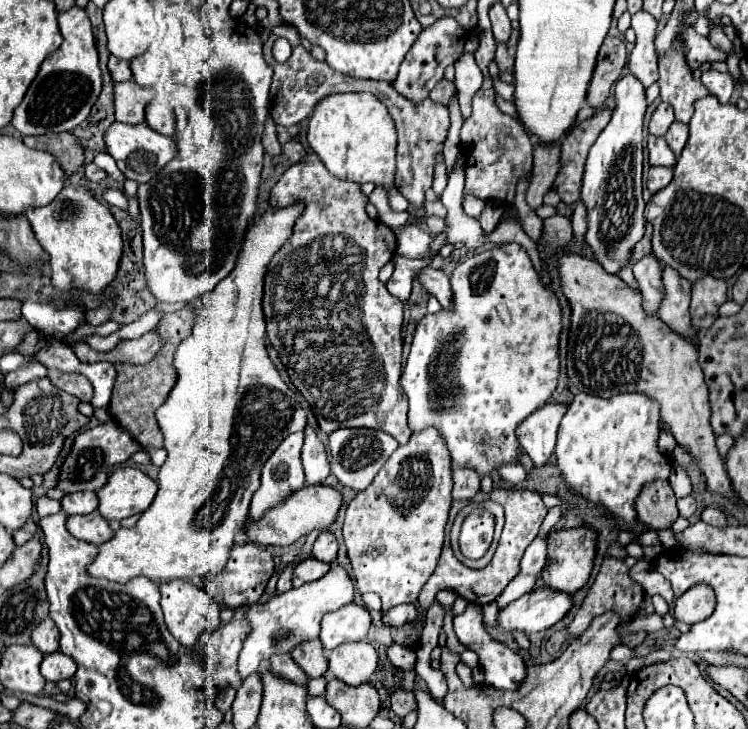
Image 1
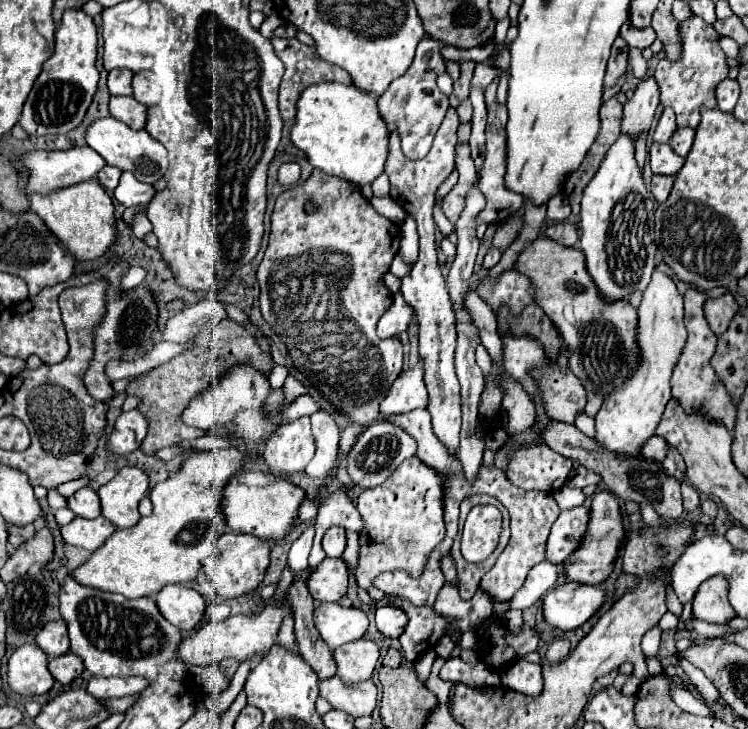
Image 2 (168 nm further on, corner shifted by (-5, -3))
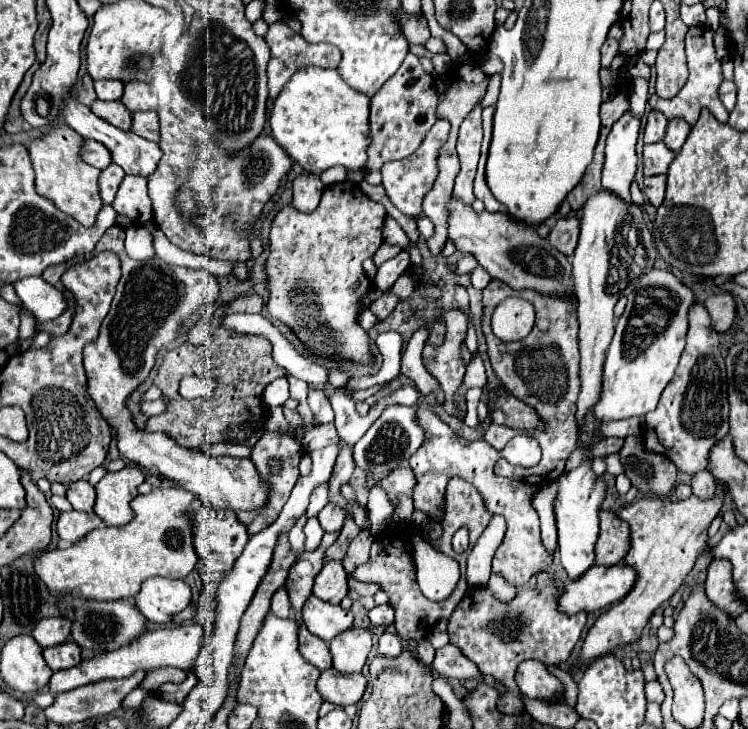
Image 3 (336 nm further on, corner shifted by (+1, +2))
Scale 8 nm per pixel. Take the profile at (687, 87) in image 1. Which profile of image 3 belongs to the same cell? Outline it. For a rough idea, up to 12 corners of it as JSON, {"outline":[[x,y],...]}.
{"outline":[[689,27],[689,77],[673,99],[649,97],[667,119],[697,123],[707,107],[727,123],[717,89],[723,81],[713,31]]}

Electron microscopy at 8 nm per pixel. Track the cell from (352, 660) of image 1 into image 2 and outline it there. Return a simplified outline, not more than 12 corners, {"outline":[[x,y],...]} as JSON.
{"outline":[[361,638],[333,650],[345,684],[371,678],[379,658],[373,640]]}

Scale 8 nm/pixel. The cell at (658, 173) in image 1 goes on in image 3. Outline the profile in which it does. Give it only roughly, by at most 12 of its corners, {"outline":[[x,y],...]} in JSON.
{"outline":[[665,175],[645,177],[643,195],[655,207],[665,199]]}

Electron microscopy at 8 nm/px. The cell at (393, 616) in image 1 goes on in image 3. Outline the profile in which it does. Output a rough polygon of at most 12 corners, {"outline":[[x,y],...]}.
{"outline":[[377,605],[369,611],[373,625],[389,627],[395,621],[391,605]]}

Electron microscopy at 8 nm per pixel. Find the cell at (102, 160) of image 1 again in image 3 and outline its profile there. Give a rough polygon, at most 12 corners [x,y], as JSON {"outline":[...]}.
{"outline":[[125,175],[111,205],[133,225],[153,217],[147,179]]}

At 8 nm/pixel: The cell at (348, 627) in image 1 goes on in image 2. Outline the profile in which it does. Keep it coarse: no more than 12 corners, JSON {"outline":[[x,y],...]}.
{"outline":[[323,602],[315,628],[331,650],[363,638],[367,614]]}

